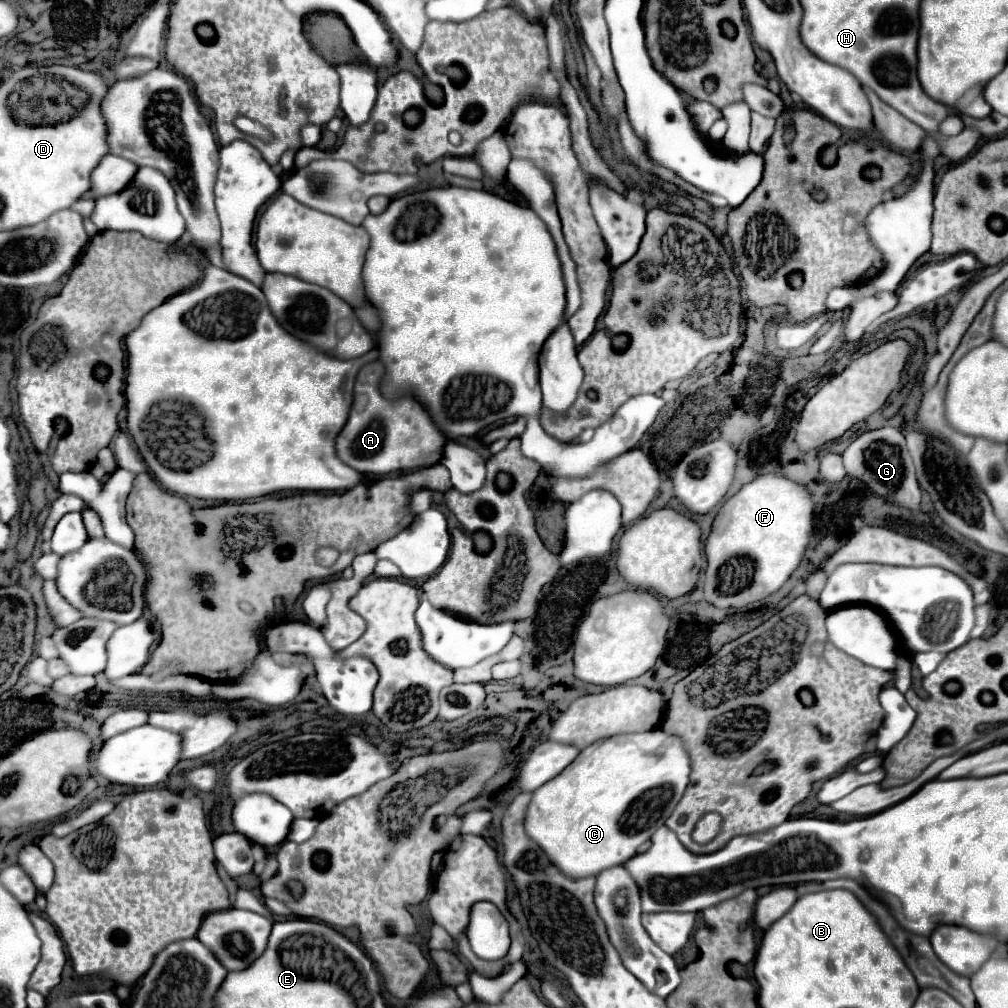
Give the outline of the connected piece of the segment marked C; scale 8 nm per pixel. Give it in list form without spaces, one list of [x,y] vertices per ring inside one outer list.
[[[661,729],[613,735],[609,739],[595,741],[585,747],[557,777],[533,791],[525,811],[525,835],[539,845],[551,865],[555,865],[565,877],[595,877],[597,873],[621,865],[629,857],[637,855],[637,847],[665,825],[689,783],[689,771],[689,757],[681,747],[681,739],[667,735]]]

